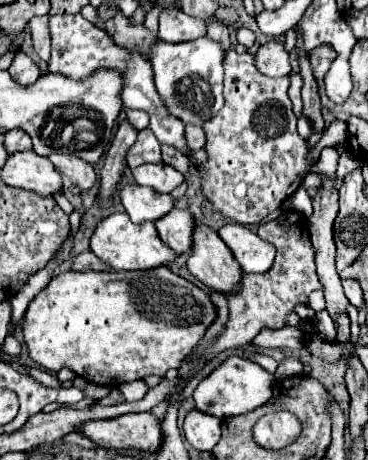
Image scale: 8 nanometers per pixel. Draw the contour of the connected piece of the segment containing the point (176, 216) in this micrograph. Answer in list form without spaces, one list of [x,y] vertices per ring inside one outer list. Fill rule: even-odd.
[[[172,209],[168,217],[162,217],[154,223],[158,229],[160,239],[170,245],[178,255],[186,253],[192,247],[192,233],[194,233],[194,215],[186,209]]]

